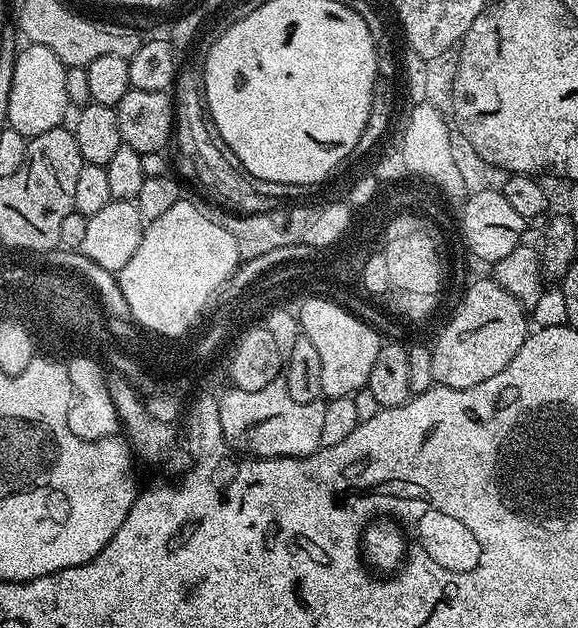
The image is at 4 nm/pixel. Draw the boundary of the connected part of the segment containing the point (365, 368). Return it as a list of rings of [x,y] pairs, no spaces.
[[[303,302],[296,310],[301,333],[316,347],[320,356],[321,379],[320,388],[322,398],[348,398],[357,390],[365,390],[368,384],[368,376],[372,376],[372,368],[376,364],[376,352],[380,352],[383,339],[362,318],[353,314],[353,309],[338,310],[331,302]]]

